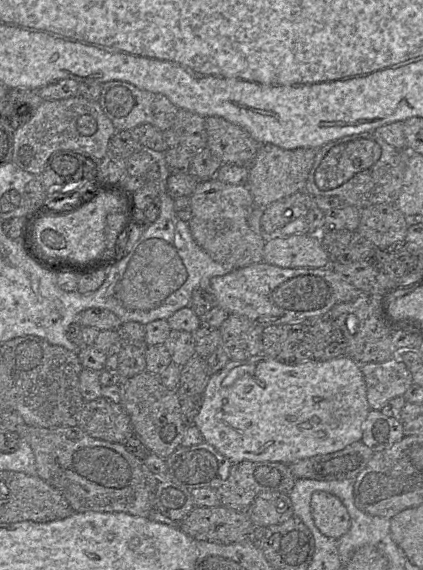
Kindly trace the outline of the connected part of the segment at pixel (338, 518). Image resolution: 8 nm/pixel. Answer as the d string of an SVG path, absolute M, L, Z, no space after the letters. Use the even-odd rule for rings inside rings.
M324 491L313 493L311 513L319 531L328 538L339 540L351 527L347 508L333 494Z

